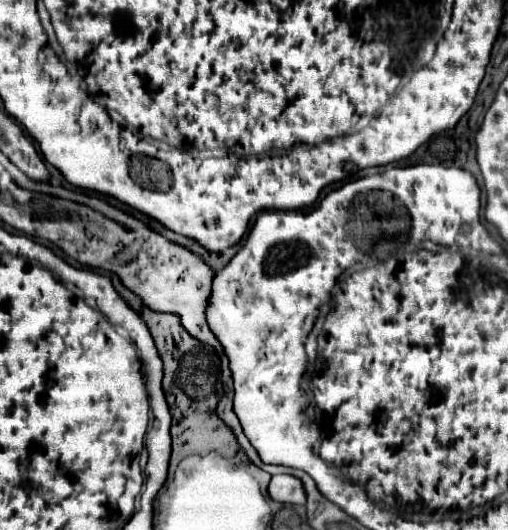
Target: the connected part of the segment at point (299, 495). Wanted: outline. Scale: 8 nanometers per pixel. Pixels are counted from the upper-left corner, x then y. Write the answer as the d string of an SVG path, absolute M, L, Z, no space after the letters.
M275 475L269 483L269 495L273 501L289 505L305 505L305 491L299 479L293 475Z

